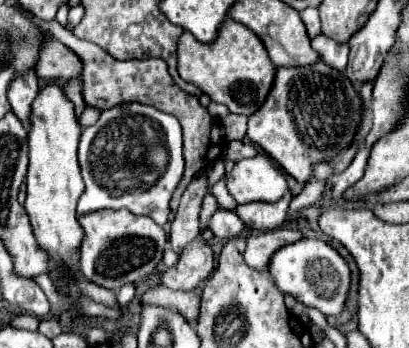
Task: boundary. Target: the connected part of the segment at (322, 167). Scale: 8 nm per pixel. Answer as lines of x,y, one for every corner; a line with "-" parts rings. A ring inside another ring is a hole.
320,161
318,165
314,165
314,173
310,179
318,179
318,181
326,181
330,179
334,173
334,165
332,161

